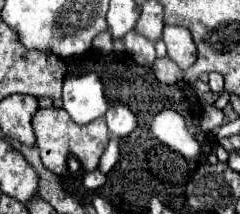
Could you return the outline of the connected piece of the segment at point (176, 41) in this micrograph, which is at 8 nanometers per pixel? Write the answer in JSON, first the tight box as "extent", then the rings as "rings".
{"extent":[163,26,197,70],"rings":[[[165,26],[163,42],[167,46],[169,58],[181,68],[187,70],[197,60],[197,48],[191,38],[191,32],[183,26]]]}

